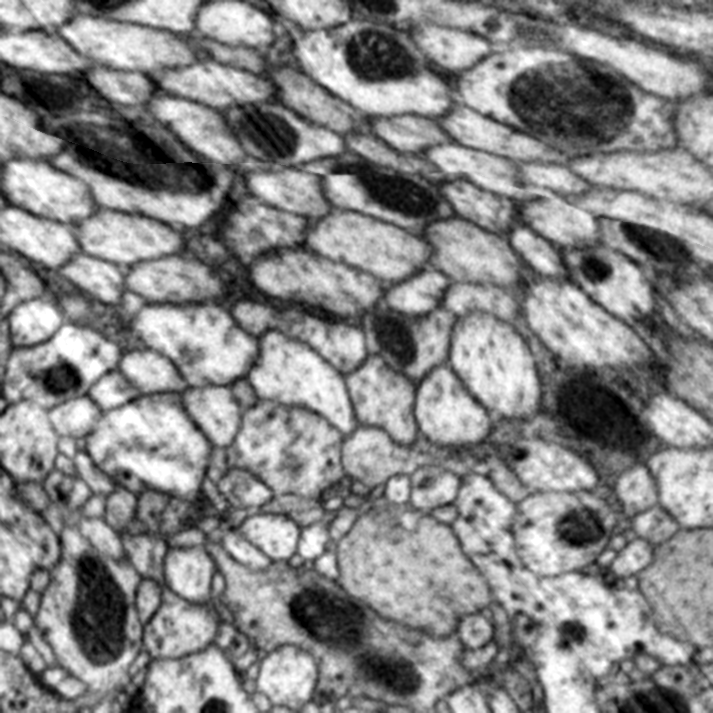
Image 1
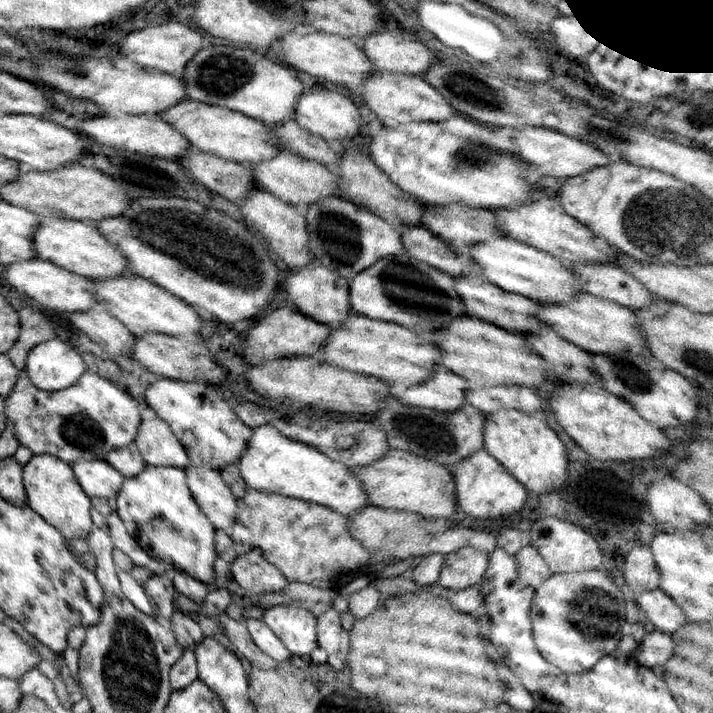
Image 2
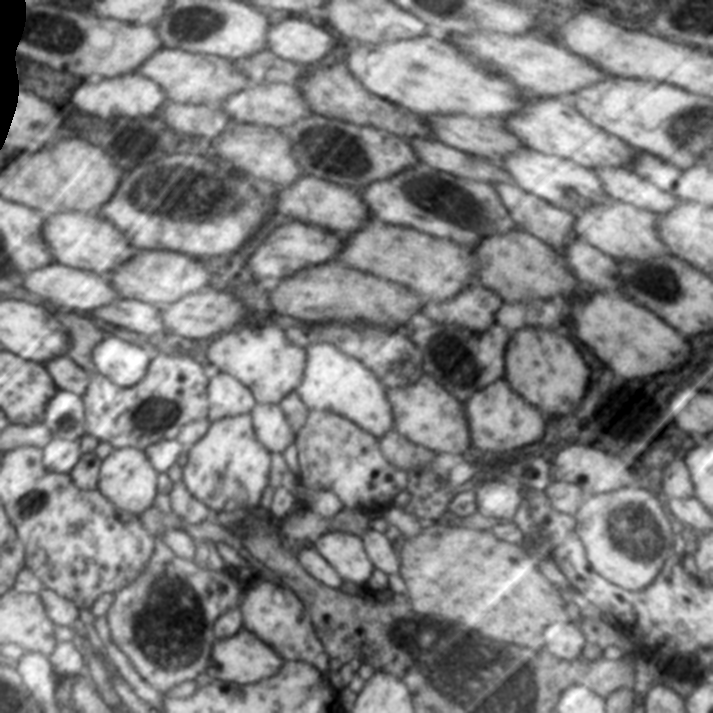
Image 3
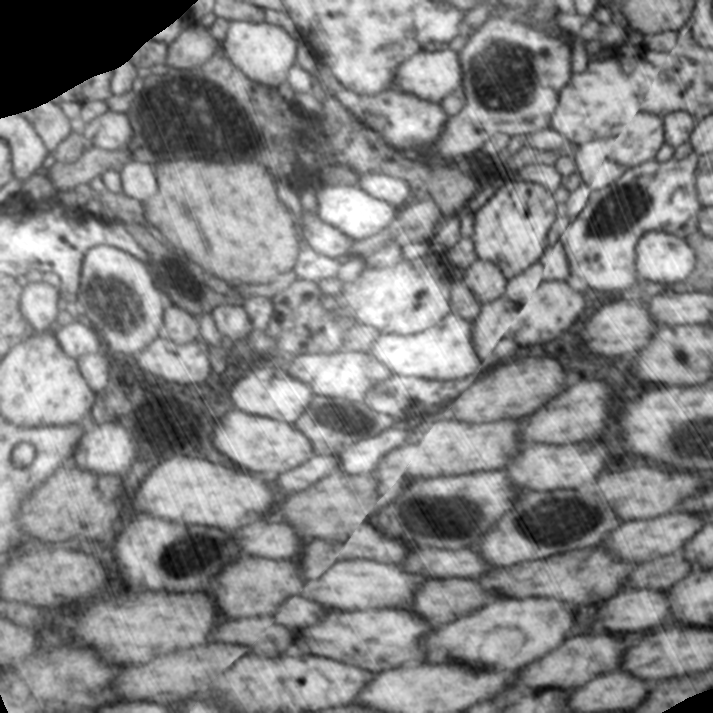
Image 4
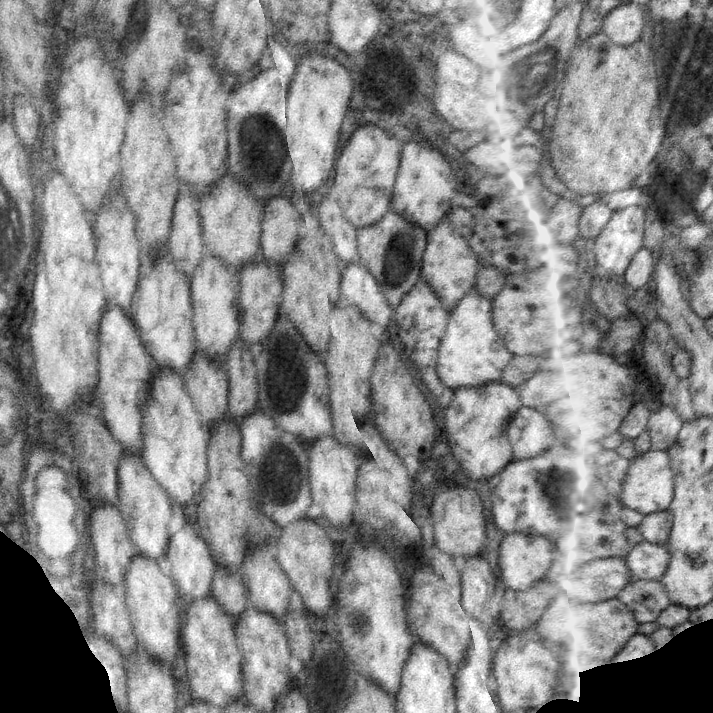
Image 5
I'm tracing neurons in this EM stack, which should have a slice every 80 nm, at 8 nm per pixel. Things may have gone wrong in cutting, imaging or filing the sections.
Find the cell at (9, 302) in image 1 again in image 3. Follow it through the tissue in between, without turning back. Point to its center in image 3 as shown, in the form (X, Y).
(86, 334)

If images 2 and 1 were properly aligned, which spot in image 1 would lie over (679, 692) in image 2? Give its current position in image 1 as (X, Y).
(653, 593)

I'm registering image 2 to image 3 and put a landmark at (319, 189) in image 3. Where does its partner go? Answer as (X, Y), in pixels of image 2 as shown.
(308, 273)

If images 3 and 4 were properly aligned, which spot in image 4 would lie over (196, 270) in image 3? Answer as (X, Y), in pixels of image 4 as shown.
(629, 374)

